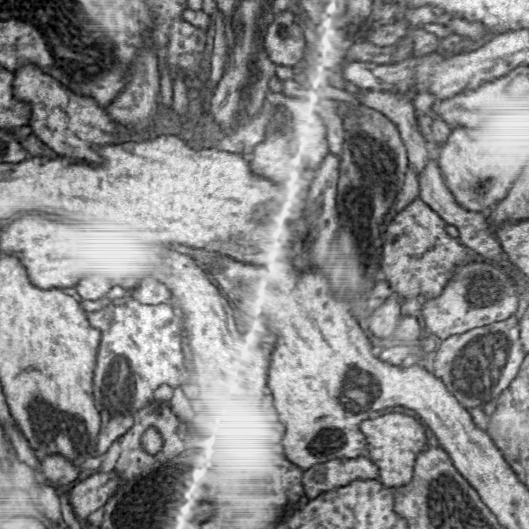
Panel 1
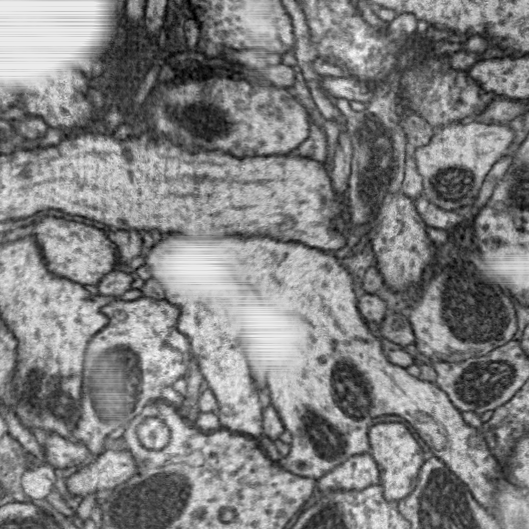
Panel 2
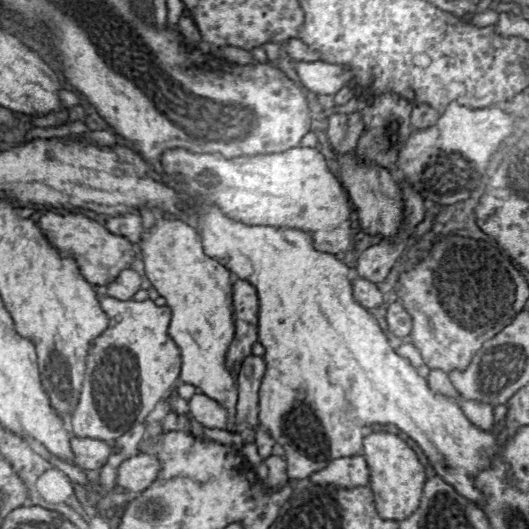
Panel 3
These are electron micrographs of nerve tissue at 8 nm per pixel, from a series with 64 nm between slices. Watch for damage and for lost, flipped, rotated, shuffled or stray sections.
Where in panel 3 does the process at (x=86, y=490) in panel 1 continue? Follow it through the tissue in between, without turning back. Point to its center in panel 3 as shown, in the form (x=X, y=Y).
(x=137, y=475)

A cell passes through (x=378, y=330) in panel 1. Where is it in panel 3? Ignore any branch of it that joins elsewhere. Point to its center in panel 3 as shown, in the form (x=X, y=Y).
(x=366, y=292)

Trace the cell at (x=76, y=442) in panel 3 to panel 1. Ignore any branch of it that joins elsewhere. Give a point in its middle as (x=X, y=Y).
(x=54, y=470)

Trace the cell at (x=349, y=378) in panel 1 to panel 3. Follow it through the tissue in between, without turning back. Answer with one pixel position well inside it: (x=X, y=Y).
(x=328, y=368)

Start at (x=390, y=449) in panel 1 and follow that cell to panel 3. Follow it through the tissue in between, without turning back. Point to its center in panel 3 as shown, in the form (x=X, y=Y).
(x=397, y=476)

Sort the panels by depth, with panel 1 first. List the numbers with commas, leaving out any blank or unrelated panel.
1, 2, 3

